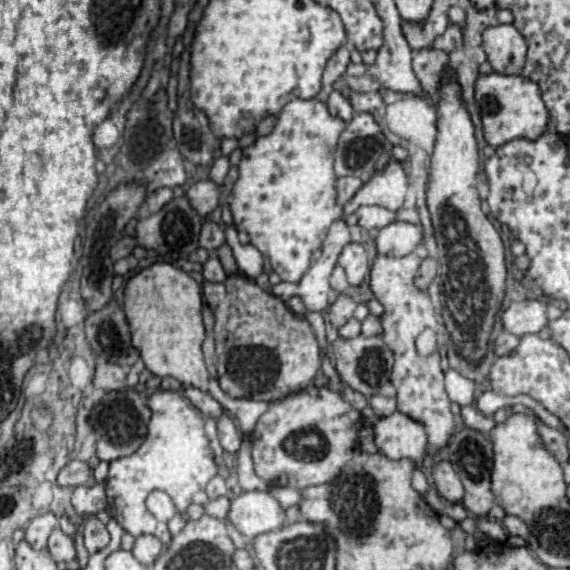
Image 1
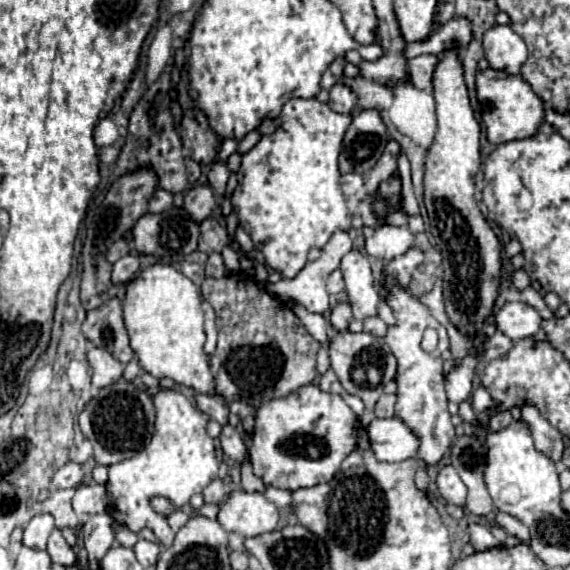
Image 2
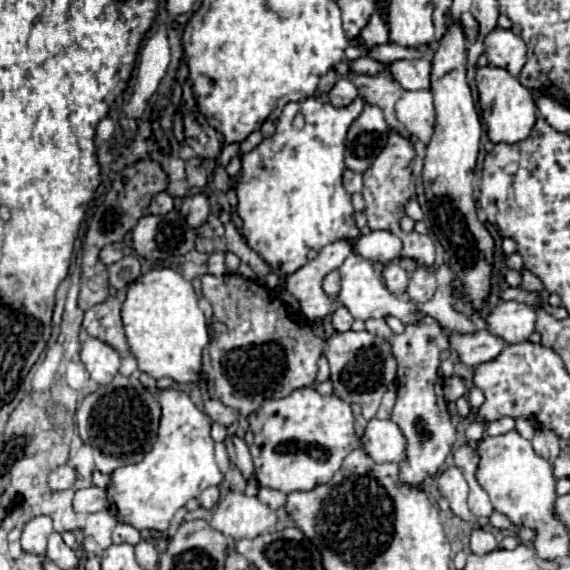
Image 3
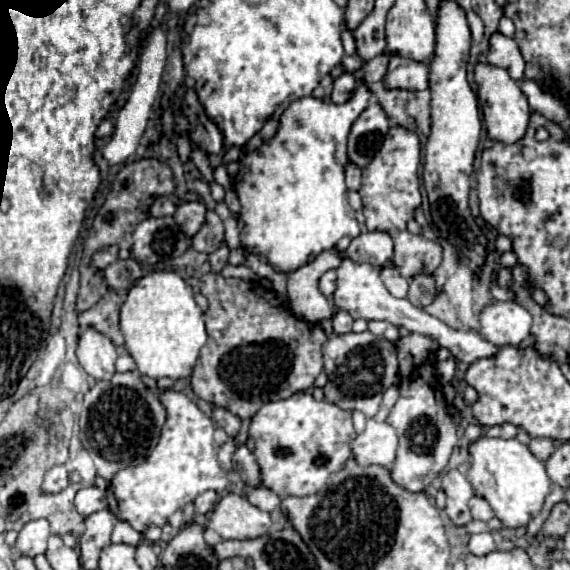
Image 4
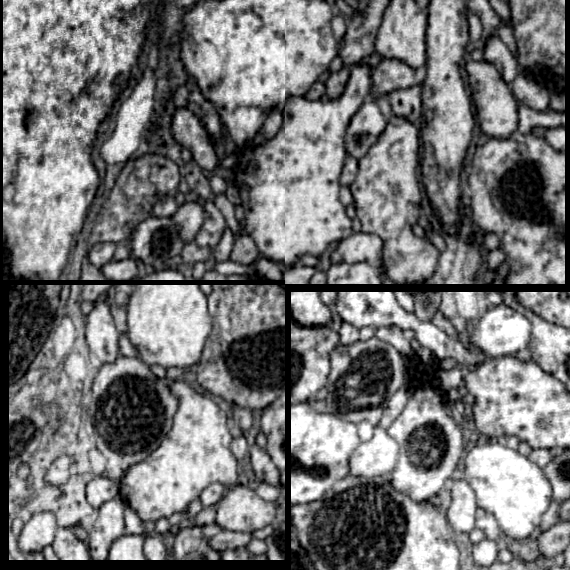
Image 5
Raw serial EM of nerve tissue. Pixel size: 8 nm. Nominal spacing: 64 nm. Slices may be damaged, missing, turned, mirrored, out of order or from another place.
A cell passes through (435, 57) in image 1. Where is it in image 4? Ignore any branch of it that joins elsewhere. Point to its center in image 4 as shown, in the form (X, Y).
(403, 73)

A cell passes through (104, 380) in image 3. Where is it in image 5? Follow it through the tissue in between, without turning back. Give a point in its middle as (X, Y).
(102, 337)

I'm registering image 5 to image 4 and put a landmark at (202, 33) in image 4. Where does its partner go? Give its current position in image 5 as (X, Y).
(204, 28)

